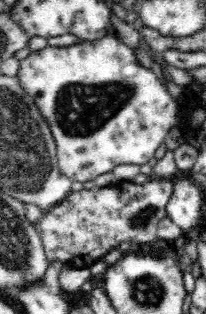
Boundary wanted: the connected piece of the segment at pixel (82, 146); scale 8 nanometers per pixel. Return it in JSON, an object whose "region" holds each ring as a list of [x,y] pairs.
{"region":[[[105,35],[97,40],[84,40],[77,44],[72,44],[65,47],[50,47],[31,52],[31,54],[20,61],[20,68],[18,69],[18,78],[21,85],[25,88],[26,93],[34,97],[35,103],[41,112],[41,115],[47,120],[52,131],[56,143],[57,163],[61,174],[66,178],[71,179],[72,182],[94,180],[98,175],[112,172],[116,165],[123,165],[123,163],[134,163],[135,165],[143,165],[147,163],[155,155],[155,151],[159,145],[163,144],[163,139],[167,135],[167,131],[171,127],[181,127],[189,121],[190,106],[180,105],[175,98],[167,91],[167,88],[159,80],[159,77],[151,70],[151,68],[144,67],[139,63],[135,55],[135,50],[129,48],[126,44],[121,42],[120,38],[115,35]]]}

